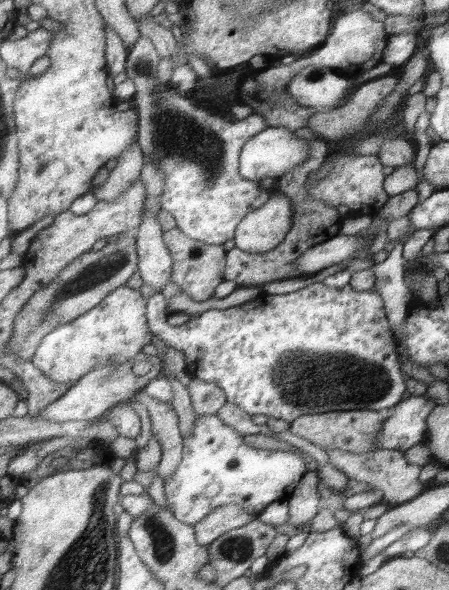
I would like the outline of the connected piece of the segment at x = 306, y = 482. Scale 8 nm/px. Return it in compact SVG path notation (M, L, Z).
M306 472L296 490L288 500L288 530L290 528L306 528L312 518L318 514L320 506L320 488L318 474Z

